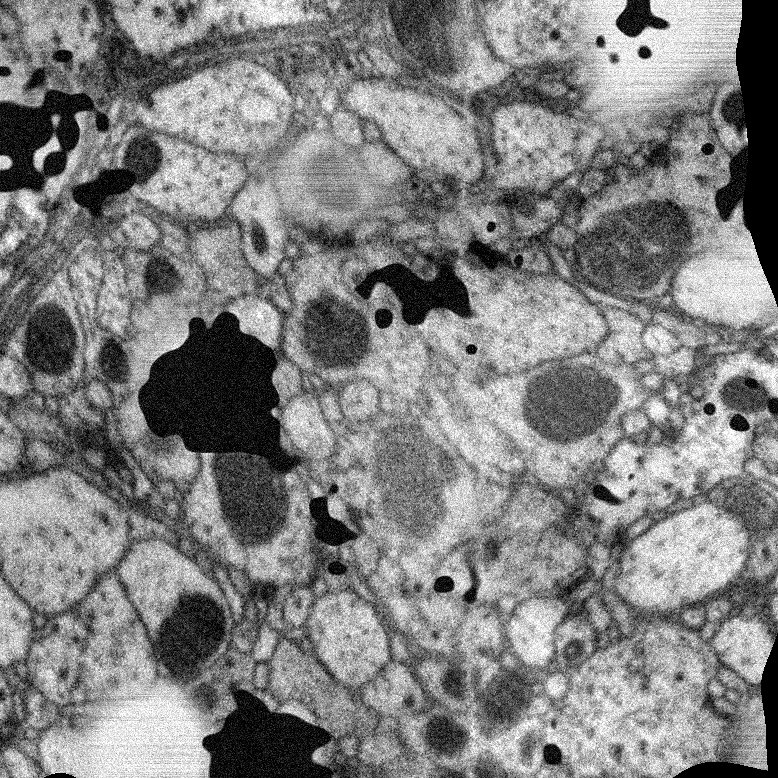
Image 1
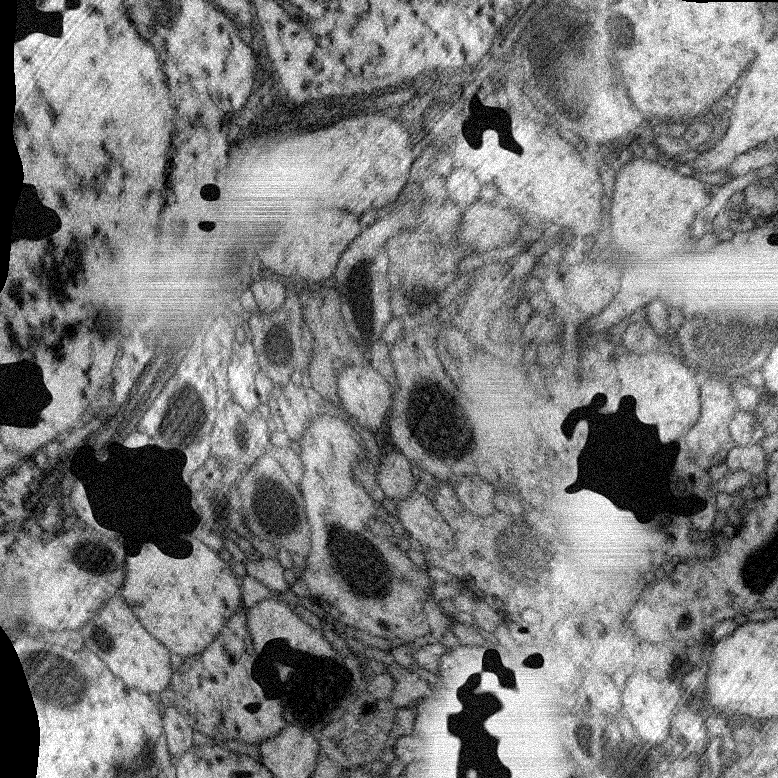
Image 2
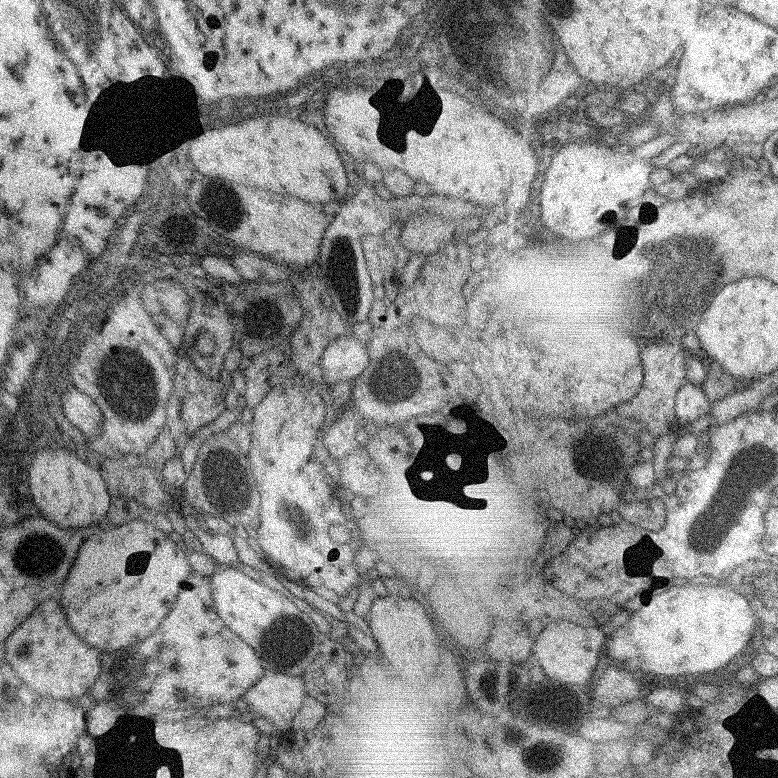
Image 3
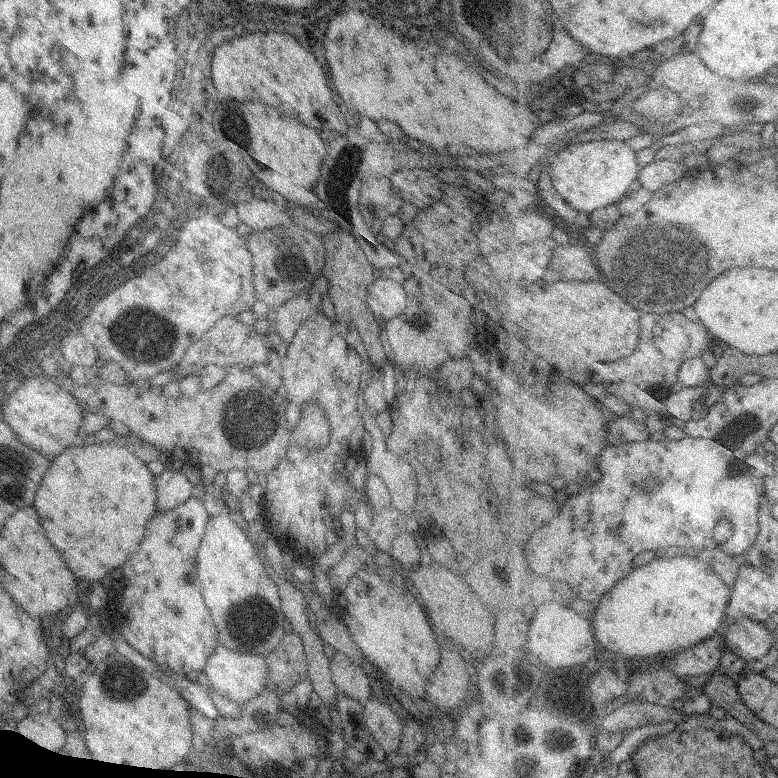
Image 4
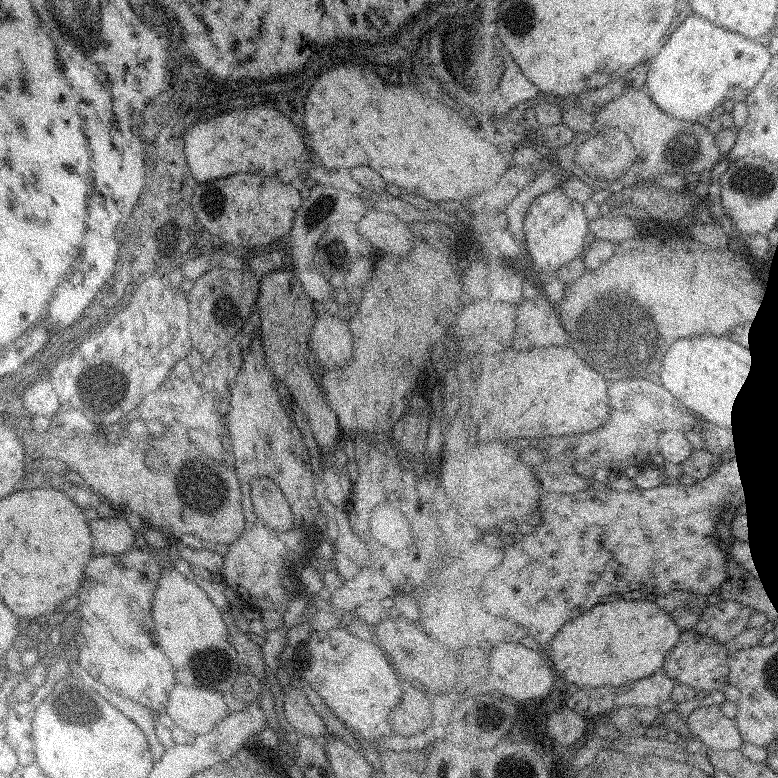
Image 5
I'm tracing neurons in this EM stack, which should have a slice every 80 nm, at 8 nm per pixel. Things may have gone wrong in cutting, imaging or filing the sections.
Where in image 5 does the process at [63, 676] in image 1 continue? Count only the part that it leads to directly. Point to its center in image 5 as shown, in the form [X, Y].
[122, 653]

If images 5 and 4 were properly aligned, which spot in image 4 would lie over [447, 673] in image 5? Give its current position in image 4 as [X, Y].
[485, 634]

